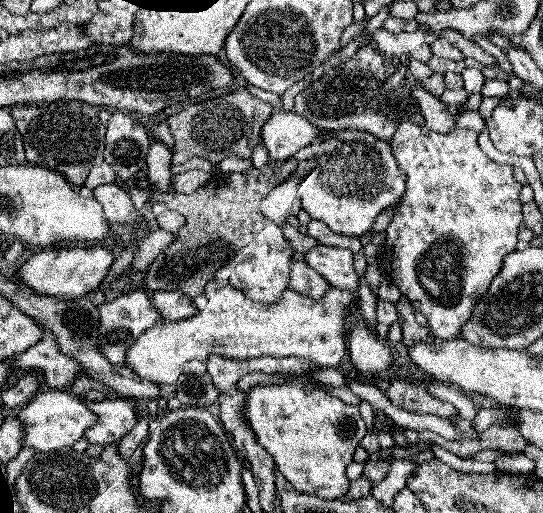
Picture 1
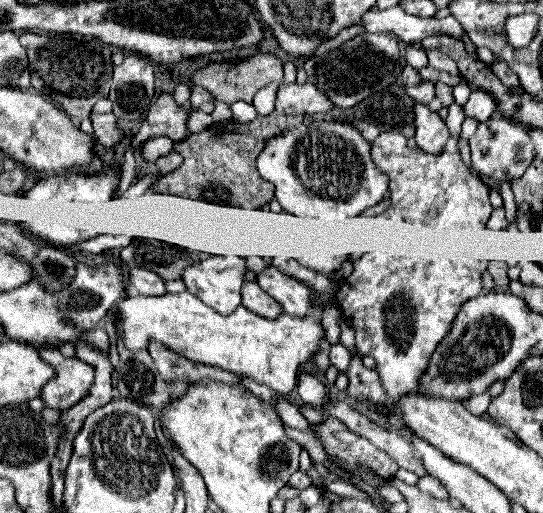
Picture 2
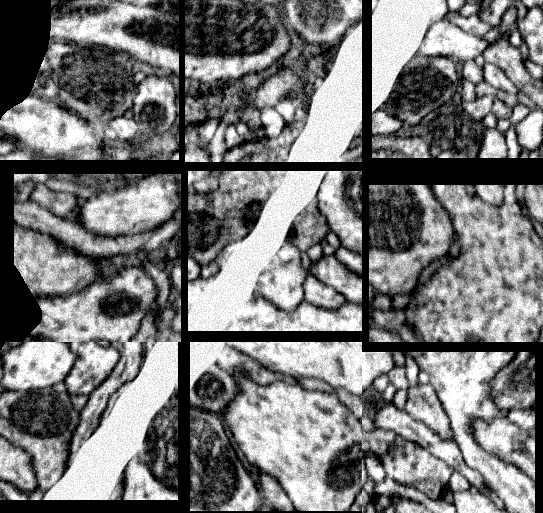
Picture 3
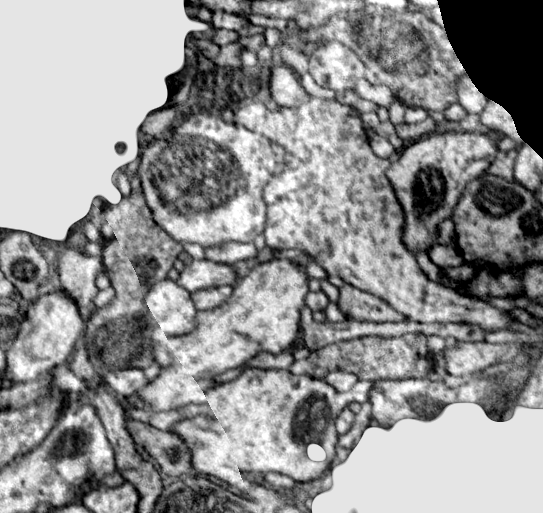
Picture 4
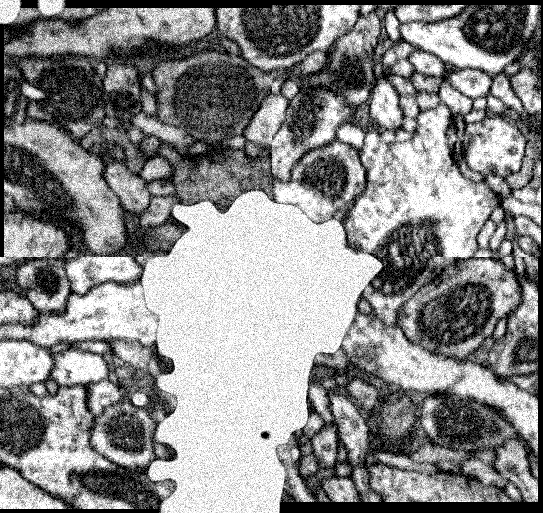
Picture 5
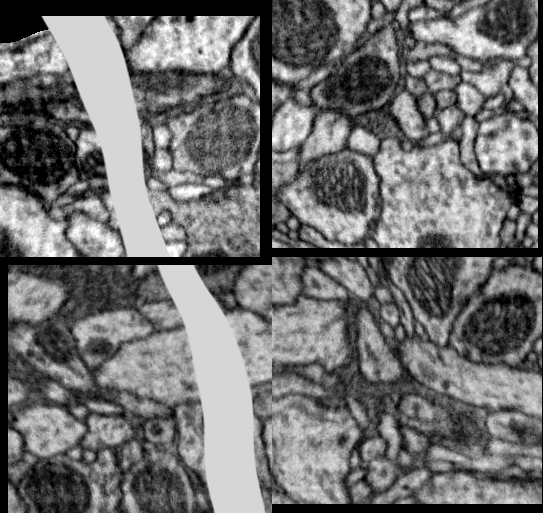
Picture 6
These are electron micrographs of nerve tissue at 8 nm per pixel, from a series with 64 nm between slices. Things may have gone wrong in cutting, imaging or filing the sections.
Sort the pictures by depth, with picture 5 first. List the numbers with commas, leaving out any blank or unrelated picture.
5, 6, 1, 2, 3, 4

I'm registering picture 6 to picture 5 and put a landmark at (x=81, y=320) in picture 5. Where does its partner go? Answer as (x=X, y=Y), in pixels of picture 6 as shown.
(x=101, y=384)

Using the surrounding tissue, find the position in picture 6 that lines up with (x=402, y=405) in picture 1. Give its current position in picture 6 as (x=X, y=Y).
(x=404, y=415)

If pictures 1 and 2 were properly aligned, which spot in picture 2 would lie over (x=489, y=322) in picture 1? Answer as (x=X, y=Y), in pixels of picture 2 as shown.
(x=439, y=368)

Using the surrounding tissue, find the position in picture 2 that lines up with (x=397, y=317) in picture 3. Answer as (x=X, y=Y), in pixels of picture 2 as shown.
(x=326, y=300)

